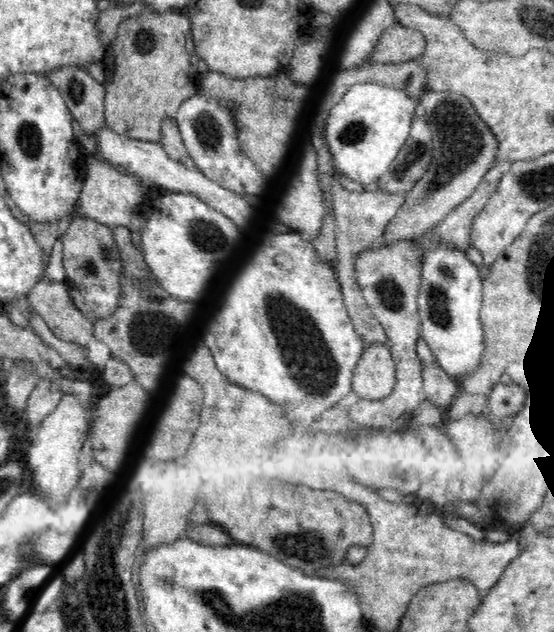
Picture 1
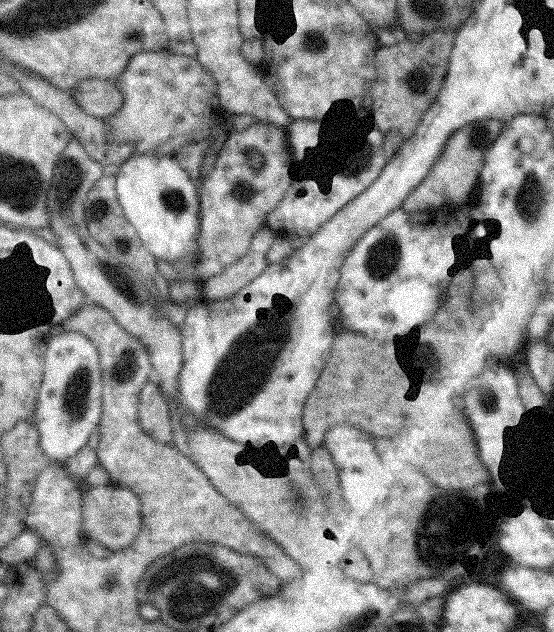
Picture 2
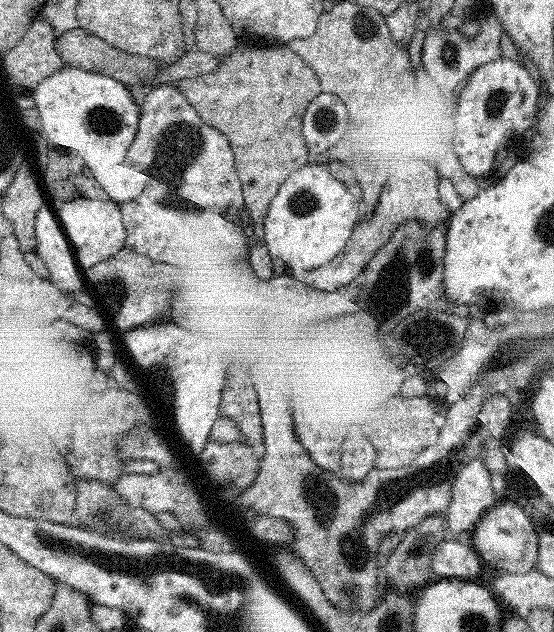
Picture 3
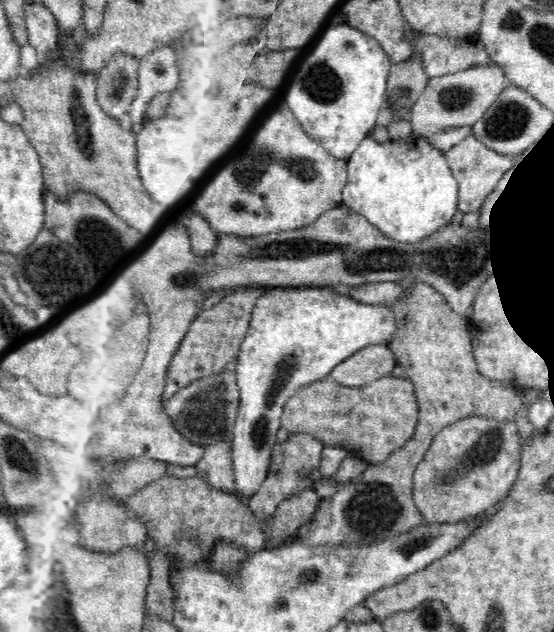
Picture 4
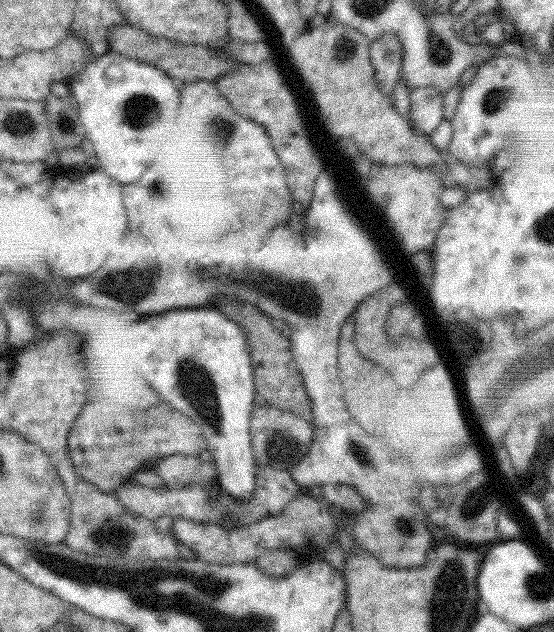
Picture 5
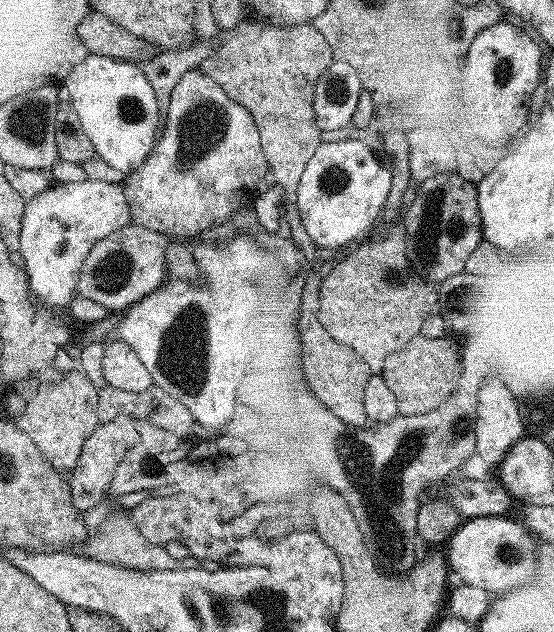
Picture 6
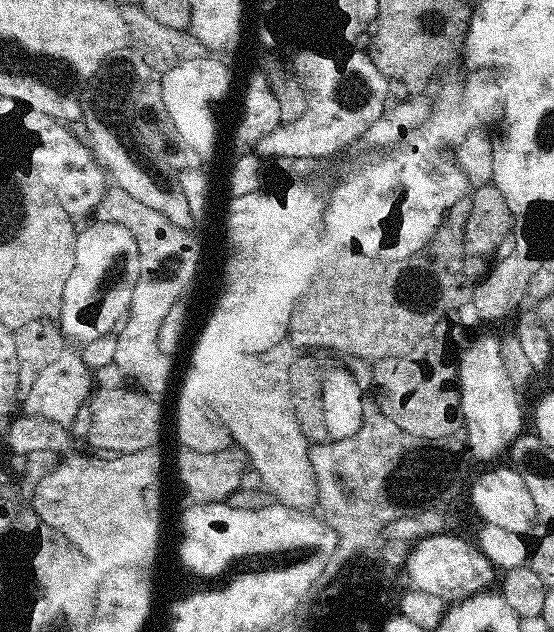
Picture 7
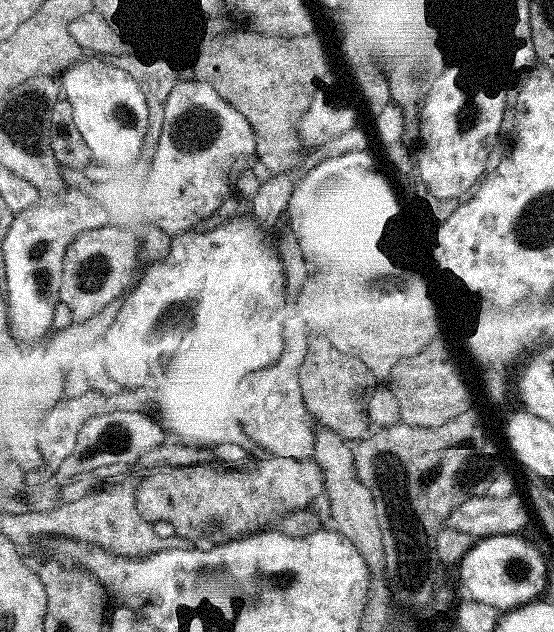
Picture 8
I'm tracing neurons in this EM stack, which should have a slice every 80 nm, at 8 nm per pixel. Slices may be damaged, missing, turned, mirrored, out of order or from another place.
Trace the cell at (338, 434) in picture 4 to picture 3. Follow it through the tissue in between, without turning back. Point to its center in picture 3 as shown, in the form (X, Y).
(108, 416)

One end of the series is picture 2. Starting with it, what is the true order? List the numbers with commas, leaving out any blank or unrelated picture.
2, 7, 1, 8, 6, 3, 5, 4

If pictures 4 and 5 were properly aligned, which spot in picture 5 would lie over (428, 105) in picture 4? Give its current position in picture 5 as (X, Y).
(37, 131)

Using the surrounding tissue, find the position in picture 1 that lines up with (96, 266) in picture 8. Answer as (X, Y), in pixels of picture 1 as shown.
(381, 284)

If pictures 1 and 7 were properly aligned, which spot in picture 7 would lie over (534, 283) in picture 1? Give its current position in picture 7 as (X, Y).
(25, 229)

